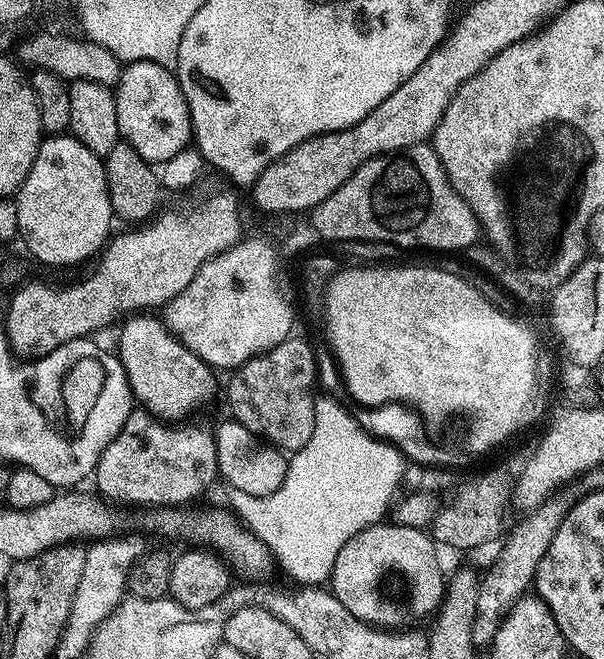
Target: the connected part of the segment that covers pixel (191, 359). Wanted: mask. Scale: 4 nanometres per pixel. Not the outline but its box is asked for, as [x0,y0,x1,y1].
[118,314,217,422]

